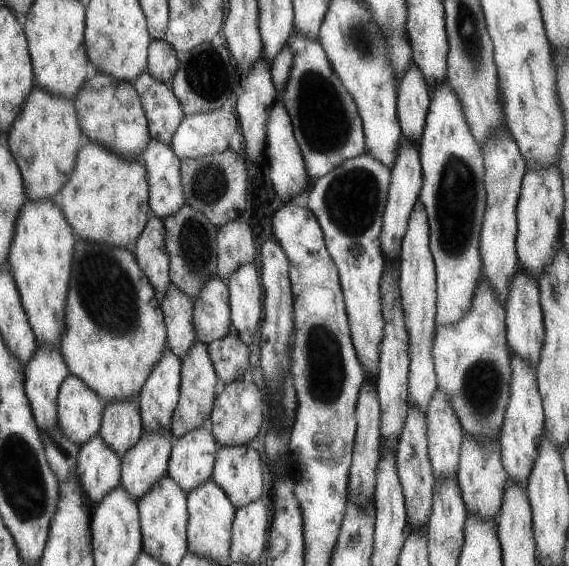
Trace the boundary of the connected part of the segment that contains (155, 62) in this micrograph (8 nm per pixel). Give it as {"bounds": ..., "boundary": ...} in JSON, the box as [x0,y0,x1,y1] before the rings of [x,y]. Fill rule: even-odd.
{"bounds":[146,40,178,84],"boundary":[[[151,40],[146,59],[146,70],[151,77],[169,84],[178,66],[177,53],[163,40]]]}

